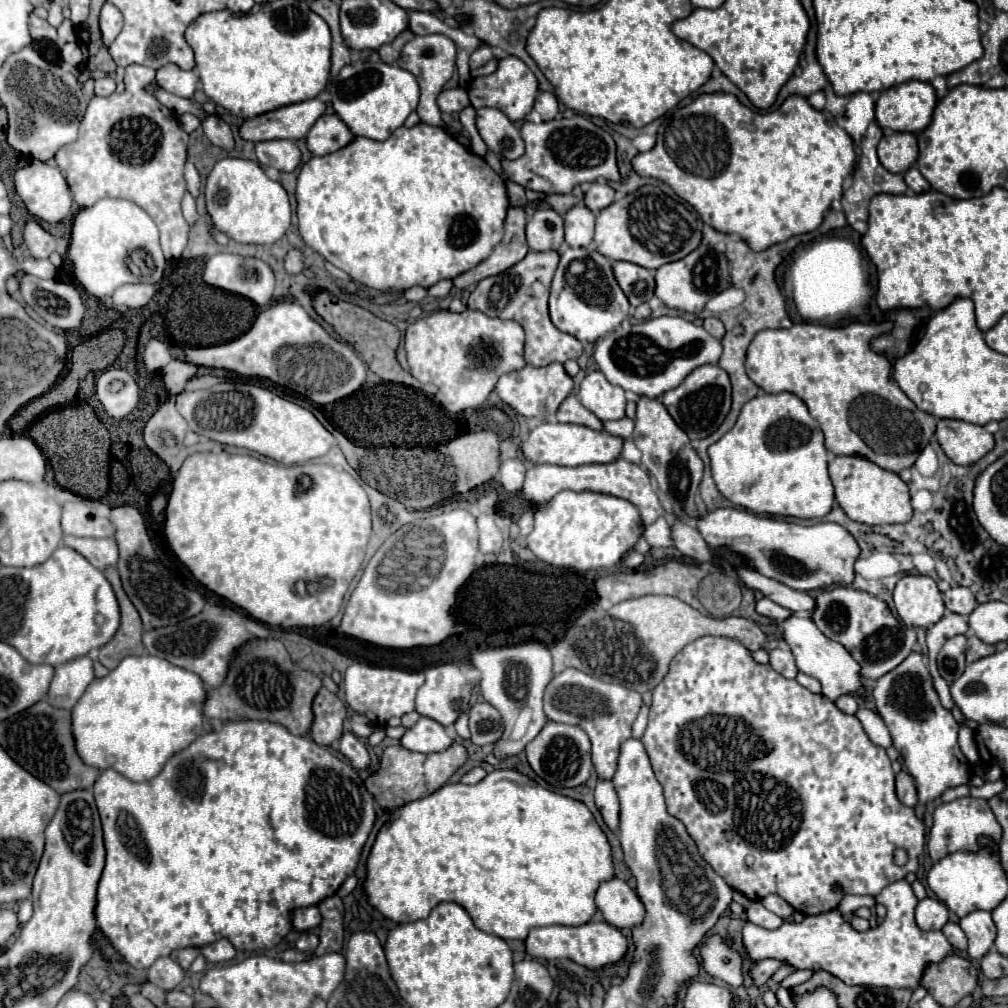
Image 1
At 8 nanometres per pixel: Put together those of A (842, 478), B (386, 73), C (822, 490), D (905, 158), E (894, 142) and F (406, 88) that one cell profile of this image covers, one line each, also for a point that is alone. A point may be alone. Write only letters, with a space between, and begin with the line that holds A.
A
B F
C
D E

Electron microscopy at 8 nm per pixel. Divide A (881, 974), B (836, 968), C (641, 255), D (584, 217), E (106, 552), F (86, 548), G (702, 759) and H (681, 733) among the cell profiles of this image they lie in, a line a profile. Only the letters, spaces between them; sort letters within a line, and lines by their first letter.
A B
C
D
E F
G H

